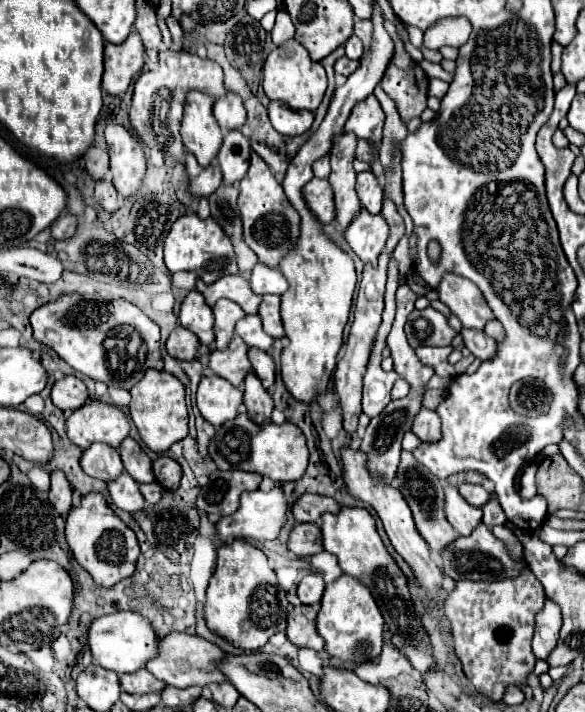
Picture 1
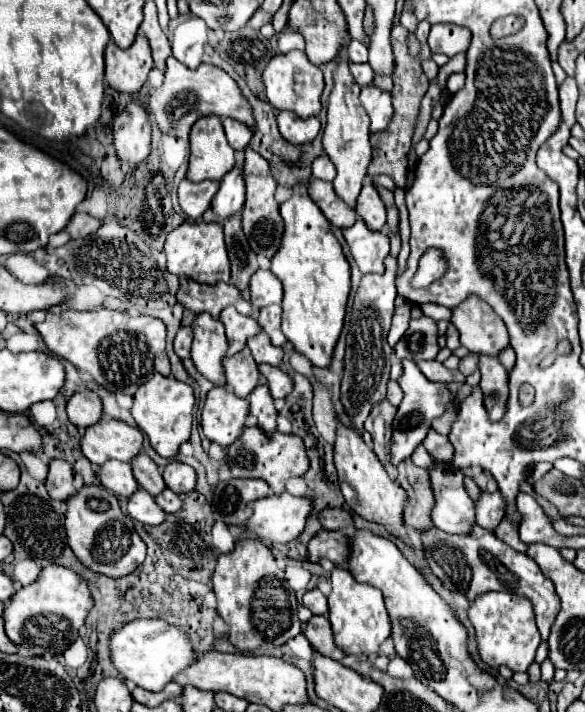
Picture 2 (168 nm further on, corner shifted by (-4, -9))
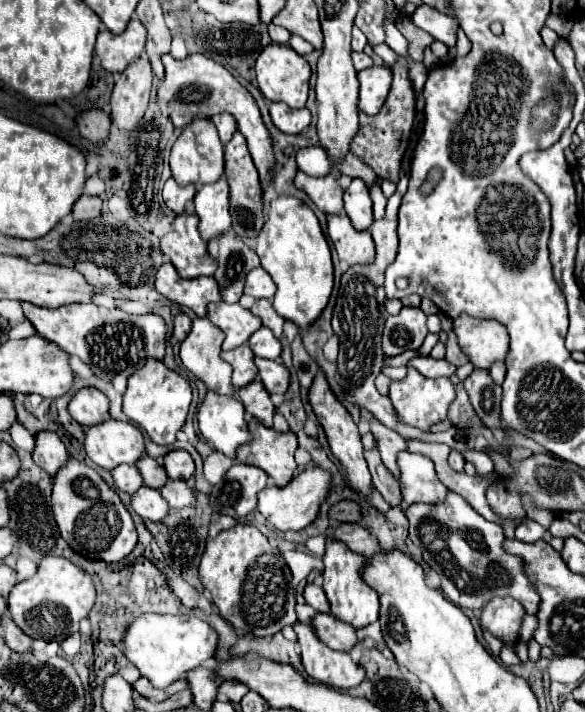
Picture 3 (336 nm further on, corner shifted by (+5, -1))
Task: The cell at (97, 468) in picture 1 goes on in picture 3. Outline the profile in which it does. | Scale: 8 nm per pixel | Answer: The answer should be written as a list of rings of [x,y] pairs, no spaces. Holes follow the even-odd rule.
[[[120,465],[120,467],[112,469],[112,477],[116,481],[116,487],[130,495],[134,495],[144,485],[142,475],[134,465]]]

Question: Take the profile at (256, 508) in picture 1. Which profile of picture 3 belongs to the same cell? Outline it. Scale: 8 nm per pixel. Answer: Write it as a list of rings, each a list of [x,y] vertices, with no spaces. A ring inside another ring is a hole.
[[[306,467],[286,487],[266,487],[264,491],[260,491],[258,511],[278,531],[300,531],[318,517],[322,503],[328,499],[330,487],[332,487],[330,471],[326,471],[322,467]]]

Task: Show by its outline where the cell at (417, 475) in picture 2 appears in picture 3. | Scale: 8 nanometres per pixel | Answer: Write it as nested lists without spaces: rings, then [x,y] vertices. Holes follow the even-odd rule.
[[[374,417],[370,419],[370,431],[372,431],[372,435],[374,435],[376,441],[378,441],[378,451],[380,451],[380,455],[382,455],[384,465],[386,465],[396,477],[400,477],[398,465],[396,465],[396,455],[398,455],[402,449],[406,449],[406,441],[404,441],[396,431],[384,427],[384,425],[382,425],[378,419],[374,419]]]

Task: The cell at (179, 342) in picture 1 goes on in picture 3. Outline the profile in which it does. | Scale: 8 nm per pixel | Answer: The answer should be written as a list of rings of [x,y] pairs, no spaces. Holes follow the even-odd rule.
[[[178,313],[176,319],[174,319],[174,335],[178,341],[184,341],[186,335],[190,333],[190,327],[192,327],[192,319],[184,313]]]

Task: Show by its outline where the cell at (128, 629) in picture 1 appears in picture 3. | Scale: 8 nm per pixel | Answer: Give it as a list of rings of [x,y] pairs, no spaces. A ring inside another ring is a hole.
[[[142,615],[124,635],[124,655],[140,669],[140,673],[152,679],[152,685],[164,689],[178,679],[184,679],[188,671],[200,667],[212,659],[218,649],[218,633],[206,621],[188,615]]]

